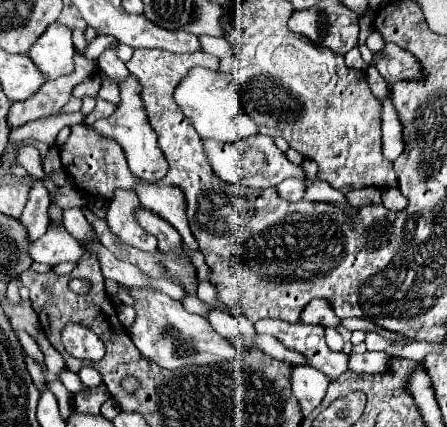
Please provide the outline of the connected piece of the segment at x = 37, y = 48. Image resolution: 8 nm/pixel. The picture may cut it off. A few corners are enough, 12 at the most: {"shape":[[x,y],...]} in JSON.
{"shape":[[53,23],[29,49],[45,81],[73,71],[71,29]]}

